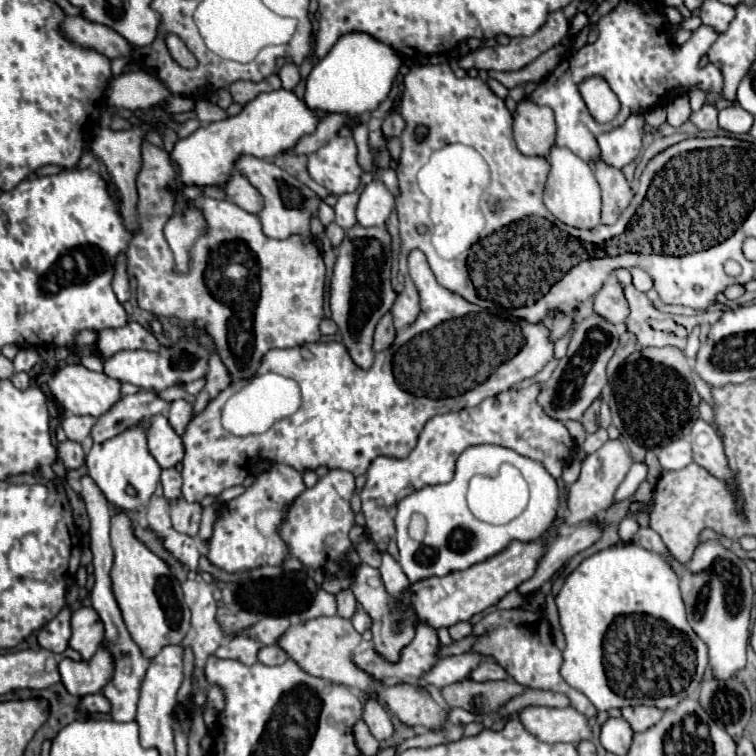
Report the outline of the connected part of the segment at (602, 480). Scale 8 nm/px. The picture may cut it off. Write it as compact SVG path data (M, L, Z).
M607 440L597 452L589 454L581 464L581 474L577 482L569 484L569 498L567 498L567 516L565 524L575 526L583 520L597 518L603 510L607 510L613 504L613 496L621 484L621 480L627 476L633 460L627 452L627 448L621 444L621 440Z

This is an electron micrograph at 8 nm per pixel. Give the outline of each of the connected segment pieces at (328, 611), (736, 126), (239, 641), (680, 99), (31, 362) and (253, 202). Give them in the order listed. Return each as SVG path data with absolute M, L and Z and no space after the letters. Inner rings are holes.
M319 590L311 608L307 612L303 612L305 618L315 618L315 616L335 616L337 614L337 604L335 604L335 596L327 594L325 590Z
M729 106L729 108L719 110L717 122L719 122L719 128L731 134L743 134L743 132L749 132L753 124L753 116L745 112L741 106Z
M235 636L231 640L225 640L217 648L215 656L217 658L231 658L231 660L237 660L237 662L243 662L243 664L251 666L251 664L257 662L259 648L261 648L261 642L245 638L245 636Z
M687 94L675 96L671 100L671 104L667 106L667 122L671 126L681 126L683 122L687 122L692 114L689 98Z
M21 348L13 360L18 372L29 372L40 361L38 352L33 348Z
M233 174L229 178L229 182L225 184L225 192L227 192L229 202L241 206L243 210L247 210L251 214L261 212L261 192L257 192L257 188L253 188L253 184L249 184L249 180L245 180L245 176Z

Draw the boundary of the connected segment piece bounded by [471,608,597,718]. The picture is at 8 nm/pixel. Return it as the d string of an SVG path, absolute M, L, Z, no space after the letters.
M513 608L513 610L493 610L485 614L475 626L473 626L473 636L477 636L475 644L471 646L471 652L477 652L481 656L497 660L509 676L519 682L525 688L535 688L535 690L551 690L551 692L563 692L569 696L571 706L585 714L587 718L595 716L595 708L589 702L589 698L575 688L571 688L559 674L561 668L561 650L553 644L551 628L548 621L541 612L525 610L525 608Z

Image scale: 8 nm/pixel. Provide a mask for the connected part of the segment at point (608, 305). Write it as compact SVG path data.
M605 284L595 300L593 300L593 312L611 324L623 324L623 320L629 314L627 300L623 296L623 290L619 284Z

